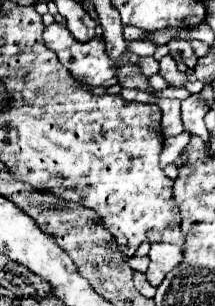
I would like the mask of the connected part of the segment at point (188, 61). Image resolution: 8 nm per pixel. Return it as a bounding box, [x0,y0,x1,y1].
[170,40,198,68]

